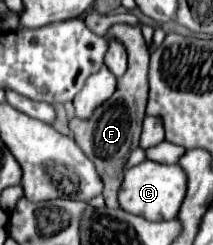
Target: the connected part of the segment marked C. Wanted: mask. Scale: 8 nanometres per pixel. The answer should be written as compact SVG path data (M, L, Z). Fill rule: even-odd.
M144 160L138 166L128 168L120 188L120 206L122 210L142 216L146 220L172 220L178 216L180 206L186 196L186 172L178 164L158 164Z

